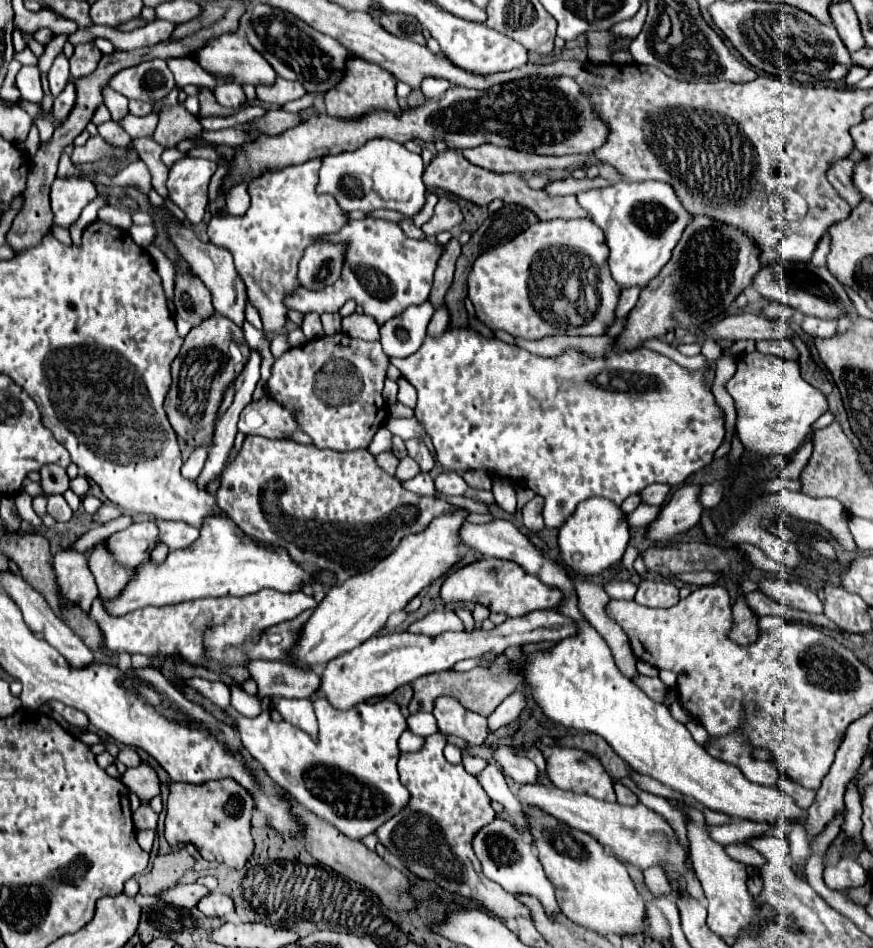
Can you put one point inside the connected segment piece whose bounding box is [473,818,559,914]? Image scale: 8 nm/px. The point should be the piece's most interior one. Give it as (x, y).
(507, 856)

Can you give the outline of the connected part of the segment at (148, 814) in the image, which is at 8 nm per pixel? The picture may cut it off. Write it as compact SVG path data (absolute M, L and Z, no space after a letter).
M141 802L141 806L133 814L133 820L135 820L135 828L137 830L149 830L149 828L157 826L159 814L153 812L153 808L151 808L149 802Z

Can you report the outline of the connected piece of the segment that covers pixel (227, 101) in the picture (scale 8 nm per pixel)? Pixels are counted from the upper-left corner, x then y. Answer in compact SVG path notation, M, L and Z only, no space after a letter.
M219 84L215 88L215 98L225 108L239 110L245 104L245 92L243 92L243 88L233 86L233 84Z

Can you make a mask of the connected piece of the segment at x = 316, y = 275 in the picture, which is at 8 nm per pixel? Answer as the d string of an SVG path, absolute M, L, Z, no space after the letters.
M313 244L305 250L299 262L299 286L307 290L323 290L331 286L343 266L343 246L341 244Z

